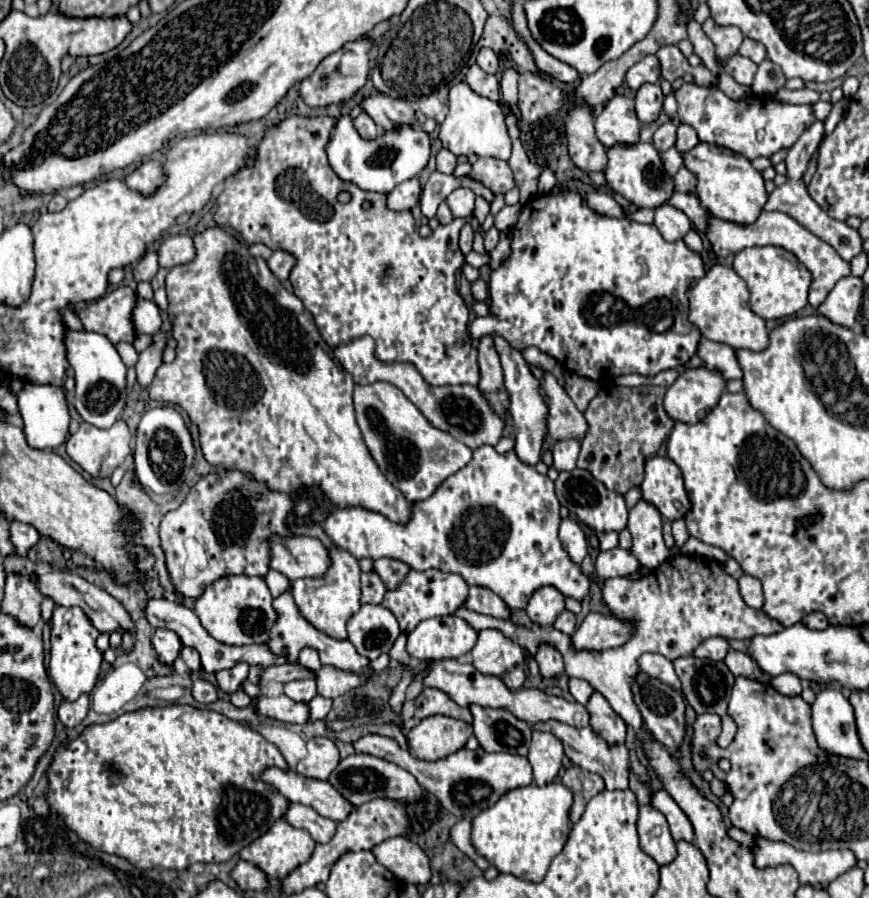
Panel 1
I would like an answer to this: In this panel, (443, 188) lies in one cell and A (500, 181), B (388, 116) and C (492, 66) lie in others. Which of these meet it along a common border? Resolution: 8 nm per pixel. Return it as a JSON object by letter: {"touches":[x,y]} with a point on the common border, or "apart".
{"A":{"touches":[482,184]},"B":"apart","C":"apart"}

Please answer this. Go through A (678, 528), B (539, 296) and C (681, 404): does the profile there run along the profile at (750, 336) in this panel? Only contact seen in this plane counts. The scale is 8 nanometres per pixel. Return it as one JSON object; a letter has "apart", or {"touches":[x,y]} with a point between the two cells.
{"A":"apart","B":{"touches":[688,306]},"C":"apart"}

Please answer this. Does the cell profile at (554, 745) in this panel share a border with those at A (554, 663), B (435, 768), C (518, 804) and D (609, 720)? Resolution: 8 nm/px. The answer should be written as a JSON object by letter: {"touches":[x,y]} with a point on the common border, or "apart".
{"A":"apart","B":{"touches":[531,767]},"C":{"touches":[545,784]},"D":"apart"}

